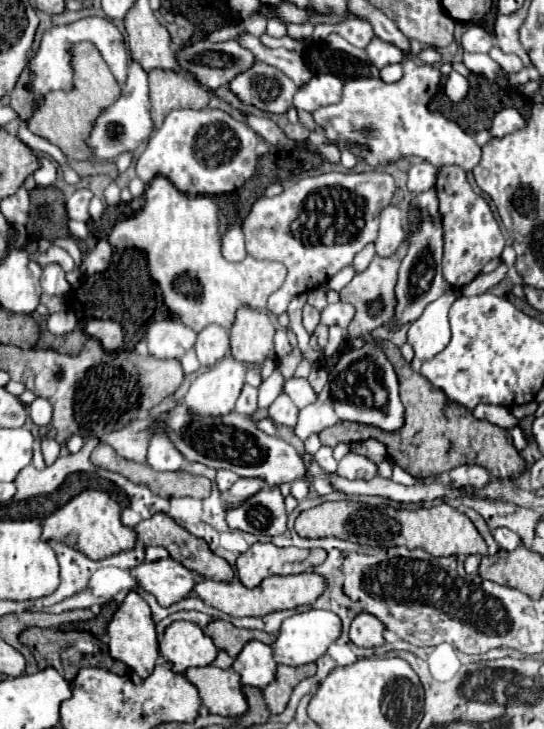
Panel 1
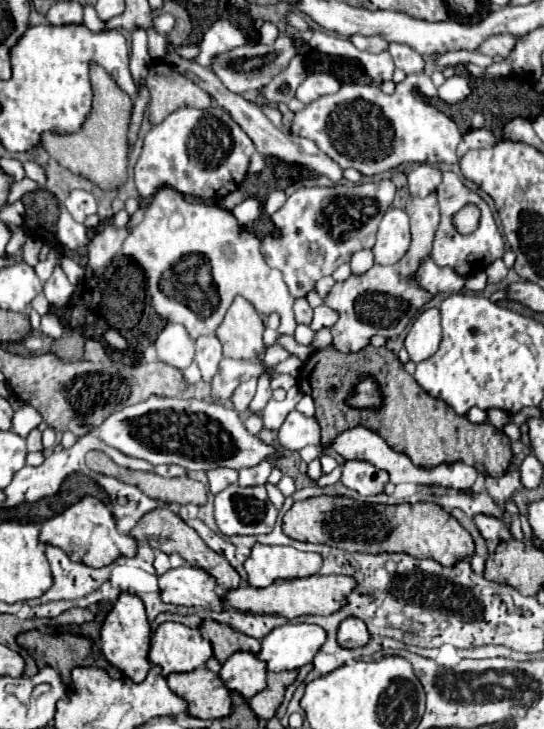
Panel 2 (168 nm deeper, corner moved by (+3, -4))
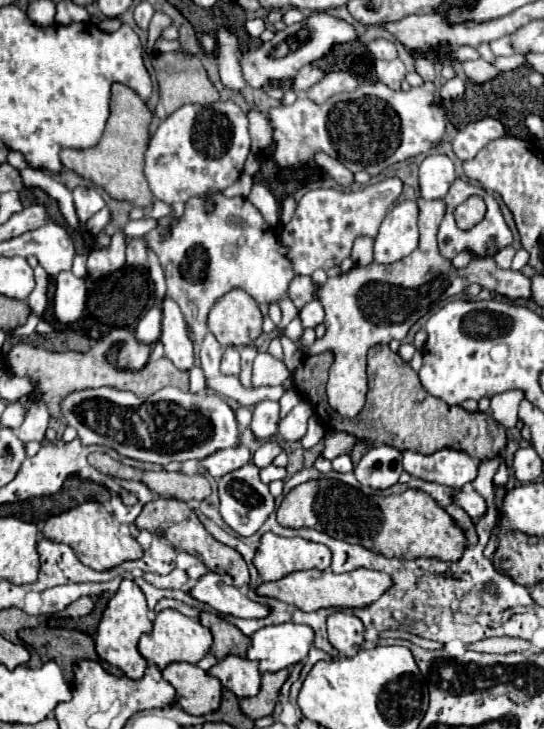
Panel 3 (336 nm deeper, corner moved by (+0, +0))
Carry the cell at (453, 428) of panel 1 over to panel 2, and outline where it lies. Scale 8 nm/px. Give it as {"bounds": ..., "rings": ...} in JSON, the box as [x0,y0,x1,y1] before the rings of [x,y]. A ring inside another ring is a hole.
{"bounds":[298,345,510,477],"rings":[[[332,345],[320,349],[312,353],[302,365],[298,387],[302,393],[312,395],[316,403],[316,419],[320,423],[324,443],[332,441],[336,435],[340,435],[340,431],[356,427],[358,421],[362,421],[370,431],[378,433],[394,451],[406,453],[412,463],[420,467],[464,461],[472,465],[478,473],[498,477],[504,475],[510,465],[510,439],[504,435],[504,431],[492,427],[490,423],[470,423],[466,417],[456,415],[454,409],[440,399],[430,397],[414,381],[414,377],[404,371],[398,357],[386,347],[376,349],[368,345],[358,353],[340,353]],[[362,375],[370,375],[378,383],[382,391],[382,407],[356,409],[346,403]]]}

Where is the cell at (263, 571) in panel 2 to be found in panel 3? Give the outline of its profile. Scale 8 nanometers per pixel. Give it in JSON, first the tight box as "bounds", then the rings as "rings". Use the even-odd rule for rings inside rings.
{"bounds":[253,533,331,581],"rings":[[[265,533],[253,559],[263,581],[277,581],[293,571],[327,569],[331,551],[321,543],[311,543],[301,537],[279,537]]]}

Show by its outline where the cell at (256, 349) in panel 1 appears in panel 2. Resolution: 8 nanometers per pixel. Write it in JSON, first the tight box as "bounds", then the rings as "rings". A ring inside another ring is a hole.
{"bounds":[216,297,264,359],"rings":[[[236,297],[226,311],[224,321],[216,329],[216,337],[224,347],[224,357],[258,359],[264,349],[264,323],[256,309],[242,297]]]}

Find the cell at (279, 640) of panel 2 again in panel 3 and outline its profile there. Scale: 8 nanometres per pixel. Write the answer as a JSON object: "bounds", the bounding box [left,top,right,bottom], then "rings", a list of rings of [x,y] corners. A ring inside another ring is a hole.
{"bounds":[249,623,313,673],"rings":[[[281,623],[263,627],[251,635],[249,659],[259,661],[259,671],[273,673],[303,661],[313,647],[313,629],[309,625]]]}

